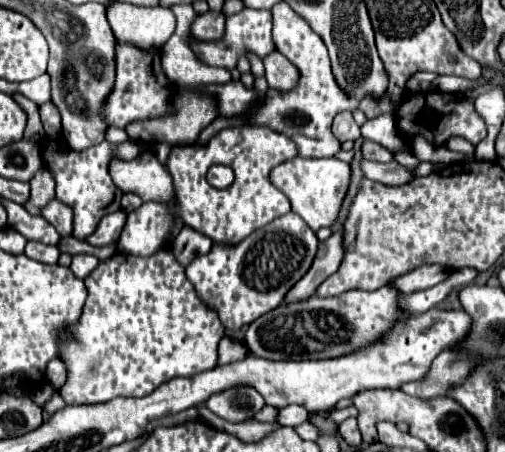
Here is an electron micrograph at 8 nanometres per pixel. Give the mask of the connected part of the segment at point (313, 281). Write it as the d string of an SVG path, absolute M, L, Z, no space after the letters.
M342 232L332 234L328 240L320 242L318 254L316 254L310 270L302 276L302 282L298 282L298 286L294 286L294 290L290 290L290 294L286 294L284 304L292 304L292 302L314 296L318 286L330 274L334 274L338 270L340 260L342 260Z

